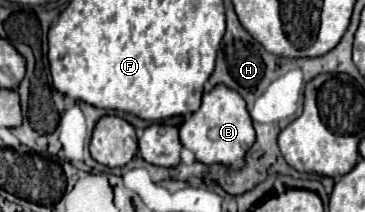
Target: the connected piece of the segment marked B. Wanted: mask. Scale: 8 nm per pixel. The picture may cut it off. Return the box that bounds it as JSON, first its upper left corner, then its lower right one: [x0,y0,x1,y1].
[180,86,254,168]

